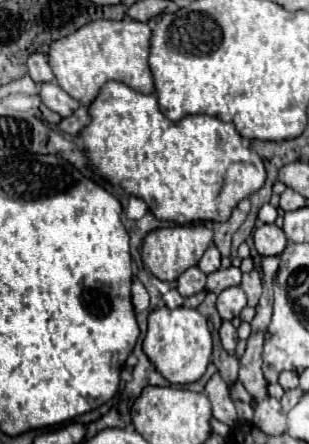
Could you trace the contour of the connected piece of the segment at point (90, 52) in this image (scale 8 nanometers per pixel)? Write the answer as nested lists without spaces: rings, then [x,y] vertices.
[[[95,20],[85,24],[73,32],[73,36],[65,36],[65,40],[57,40],[49,50],[49,64],[55,72],[57,84],[77,102],[89,106],[103,84],[109,80],[123,82],[129,88],[141,94],[153,94],[155,84],[149,70],[149,46],[151,46],[151,28],[149,24],[129,20]]]

